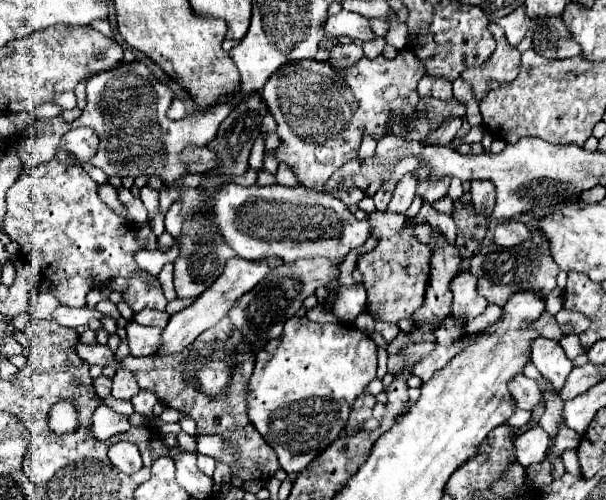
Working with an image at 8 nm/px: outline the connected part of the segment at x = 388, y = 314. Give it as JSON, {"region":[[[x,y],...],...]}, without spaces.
{"region":[[[408,228],[392,238],[380,238],[380,244],[358,260],[358,270],[364,274],[364,288],[368,292],[368,312],[392,324],[410,318],[424,304],[430,256],[432,248],[418,242]]]}

